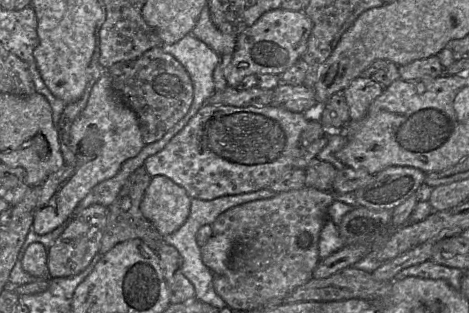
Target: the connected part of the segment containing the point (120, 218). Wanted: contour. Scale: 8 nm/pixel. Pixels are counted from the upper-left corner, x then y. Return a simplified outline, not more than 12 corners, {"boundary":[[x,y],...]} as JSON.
{"boundary":[[143,165],[108,207],[99,254],[140,239],[154,251],[163,236],[140,210],[152,177]]}

